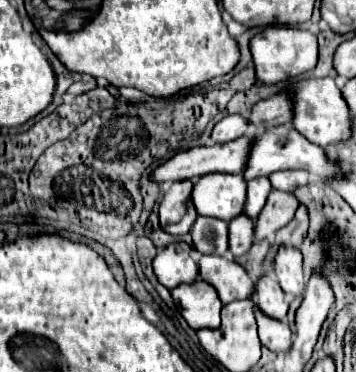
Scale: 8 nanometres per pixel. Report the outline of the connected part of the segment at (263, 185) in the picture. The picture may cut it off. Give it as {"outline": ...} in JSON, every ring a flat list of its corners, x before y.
{"outline":[[264,176,264,178,252,178,252,182,248,182,248,202,244,206,244,212,252,220,256,220,256,216,264,208,270,190,272,190,272,184,268,182,268,176]]}

